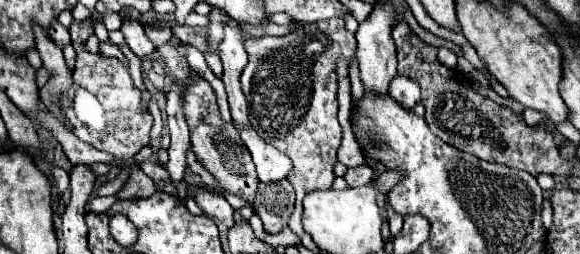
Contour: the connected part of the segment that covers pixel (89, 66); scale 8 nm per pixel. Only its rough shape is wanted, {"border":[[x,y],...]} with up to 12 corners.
{"border":[[93,22],[69,26],[77,52],[61,96],[71,132],[127,160],[117,198],[157,192],[133,166],[153,118],[117,58],[85,50]]}

